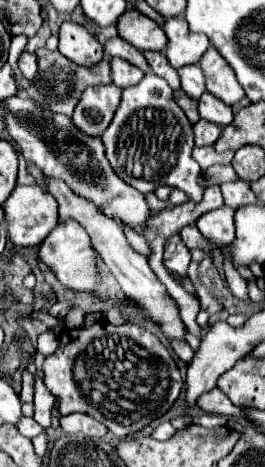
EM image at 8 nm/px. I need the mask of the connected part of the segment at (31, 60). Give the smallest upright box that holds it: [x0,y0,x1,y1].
[19,52,39,82]

